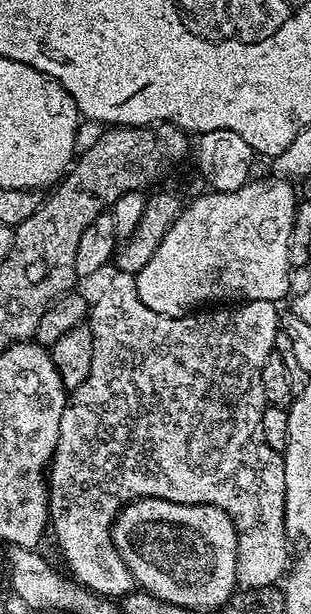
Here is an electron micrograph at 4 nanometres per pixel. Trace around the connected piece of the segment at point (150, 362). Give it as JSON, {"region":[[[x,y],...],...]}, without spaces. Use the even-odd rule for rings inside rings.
{"region":[[[122,271],[122,283],[111,283],[107,278],[105,284],[110,287],[110,291],[102,287],[106,295],[100,291],[97,292],[97,296],[102,298],[102,303],[94,299],[88,311],[88,326],[92,333],[92,369],[88,369],[88,377],[84,385],[80,385],[69,396],[64,417],[60,417],[60,437],[54,450],[54,458],[50,460],[48,468],[50,505],[48,525],[52,535],[54,531],[54,537],[62,549],[62,555],[70,566],[69,574],[89,591],[94,591],[103,597],[121,597],[135,590],[136,584],[132,573],[128,565],[124,565],[124,561],[119,559],[118,550],[114,548],[112,538],[114,518],[122,512],[122,508],[127,503],[133,503],[136,499],[163,499],[184,505],[201,505],[201,507],[212,505],[224,509],[224,513],[228,513],[228,517],[238,531],[239,584],[246,589],[275,586],[287,574],[288,564],[292,559],[291,544],[287,540],[284,529],[284,461],[281,454],[273,451],[259,435],[262,412],[268,406],[264,397],[264,385],[260,381],[260,373],[264,361],[268,361],[268,357],[274,351],[274,342],[280,330],[280,311],[277,311],[279,308],[268,301],[251,299],[241,305],[222,305],[217,309],[202,309],[197,313],[187,313],[180,317],[166,316],[162,319],[162,351],[138,351],[138,339],[142,339],[142,327],[146,327],[146,319],[138,319],[138,315],[146,315],[148,305],[144,305],[144,301],[140,301],[136,293],[134,276]],[[118,315],[126,315],[126,319],[118,323]],[[98,347],[130,347],[130,351],[98,351]]]}

